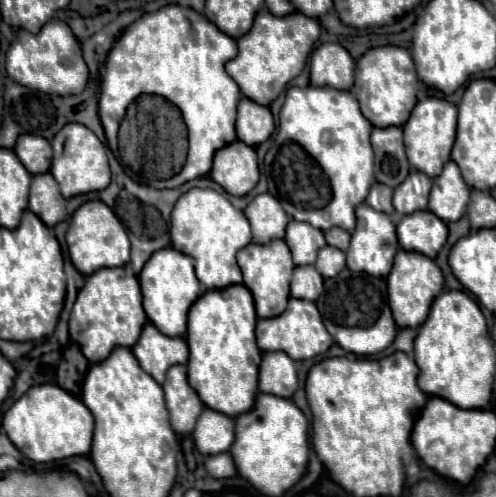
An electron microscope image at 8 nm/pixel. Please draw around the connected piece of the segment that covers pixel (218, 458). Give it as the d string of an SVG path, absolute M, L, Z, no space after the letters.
M215 454L215 456L207 456L205 458L205 470L213 476L213 478L231 478L237 474L235 464L231 462L231 454Z

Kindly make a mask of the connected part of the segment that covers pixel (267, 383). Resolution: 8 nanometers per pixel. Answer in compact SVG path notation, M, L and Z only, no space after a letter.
M265 352L259 368L259 390L291 398L297 390L295 362L283 352Z

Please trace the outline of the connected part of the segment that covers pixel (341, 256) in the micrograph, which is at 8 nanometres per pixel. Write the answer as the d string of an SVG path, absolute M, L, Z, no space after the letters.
M323 246L323 250L319 250L315 268L319 270L319 274L323 274L323 278L333 278L335 274L339 274L339 270L345 268L345 252L333 246Z

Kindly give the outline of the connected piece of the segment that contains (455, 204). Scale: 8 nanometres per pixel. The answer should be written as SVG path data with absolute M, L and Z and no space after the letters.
M449 160L443 172L433 180L429 210L435 216L443 218L443 222L455 222L465 214L469 194L471 192L461 178L459 166L455 166L455 162Z

